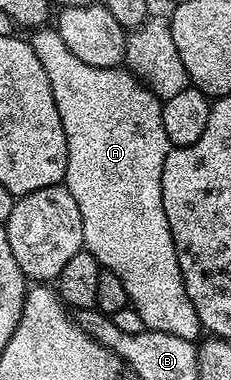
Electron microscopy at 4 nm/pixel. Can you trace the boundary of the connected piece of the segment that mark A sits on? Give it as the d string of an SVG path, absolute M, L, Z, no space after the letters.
M55 29L33 30L30 35L30 42L34 53L38 53L38 61L42 61L42 69L46 69L46 73L50 77L50 85L54 93L54 105L58 105L58 113L62 117L62 129L66 133L66 145L68 146L63 186L67 187L70 197L74 197L75 203L78 204L78 213L82 213L83 250L89 251L100 262L103 270L114 273L114 277L118 277L118 281L122 281L122 285L126 288L128 294L130 306L138 313L138 317L142 317L147 330L174 333L174 337L182 337L193 341L199 340L202 335L200 318L194 309L194 301L190 301L190 293L186 293L186 285L182 281L182 269L178 265L178 257L174 249L174 237L170 233L170 225L166 221L166 209L162 209L162 165L168 156L170 144L166 137L166 129L162 129L161 100L157 99L127 69L121 69L119 66L95 68L78 60L74 57L74 54L70 53L70 50L66 49L66 45L62 43L62 38Z

